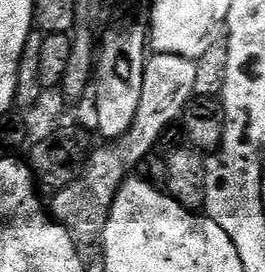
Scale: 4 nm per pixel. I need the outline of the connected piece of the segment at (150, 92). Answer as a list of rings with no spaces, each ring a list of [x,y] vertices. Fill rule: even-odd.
[[[153,53],[144,63],[142,100],[138,100],[138,116],[134,116],[134,124],[130,124],[122,137],[104,144],[101,150],[100,147],[93,149],[74,181],[51,195],[51,217],[77,239],[103,235],[106,220],[110,220],[110,208],[118,192],[135,171],[132,169],[135,166],[137,169],[157,149],[160,137],[171,128],[175,118],[177,121],[183,115],[189,102],[193,101],[197,80],[198,72],[193,59]]]

